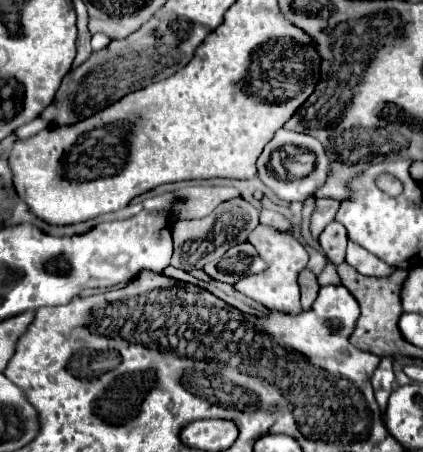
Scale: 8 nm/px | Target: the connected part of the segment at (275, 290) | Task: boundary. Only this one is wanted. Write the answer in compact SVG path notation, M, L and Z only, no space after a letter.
M258 224L258 228L248 236L248 240L256 246L258 254L264 258L268 268L260 274L252 274L252 276L242 278L240 282L236 282L236 288L242 294L264 304L268 310L300 312L300 288L298 288L296 278L298 278L298 272L308 262L308 254L304 250L304 246L296 238L292 238L288 232L282 232L272 226L264 226L264 224Z

